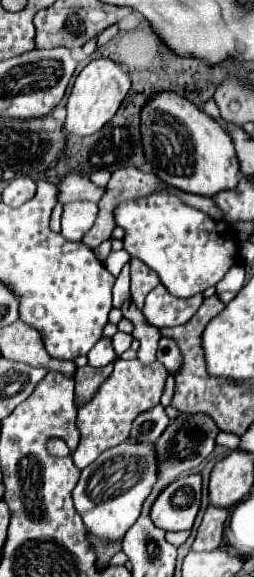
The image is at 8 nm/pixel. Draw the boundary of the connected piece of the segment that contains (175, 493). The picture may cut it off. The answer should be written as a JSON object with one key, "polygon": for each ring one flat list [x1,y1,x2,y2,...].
{"polygon":[[191,473,173,481,157,497,151,519,165,531,191,529,201,505,201,475]]}

